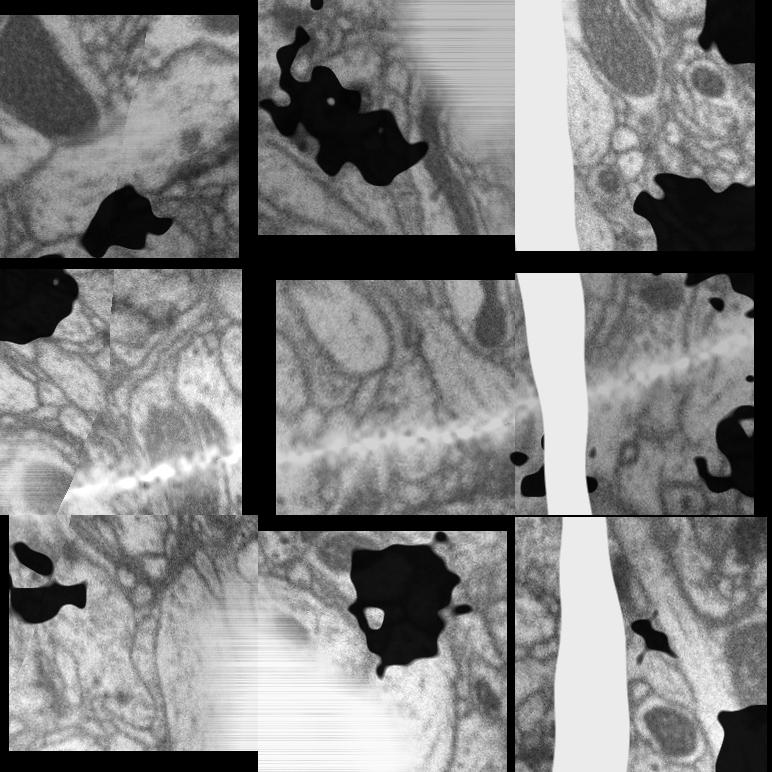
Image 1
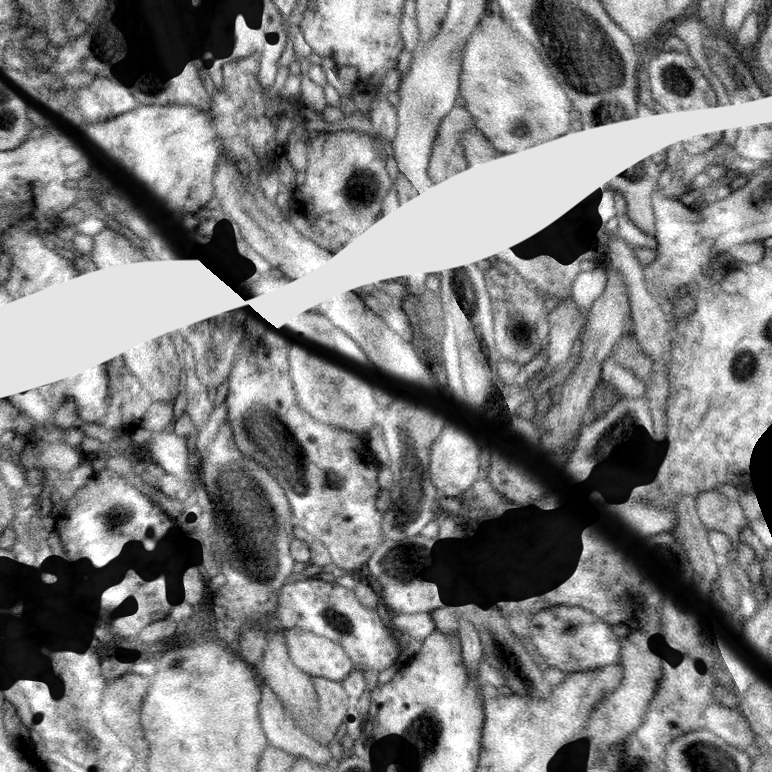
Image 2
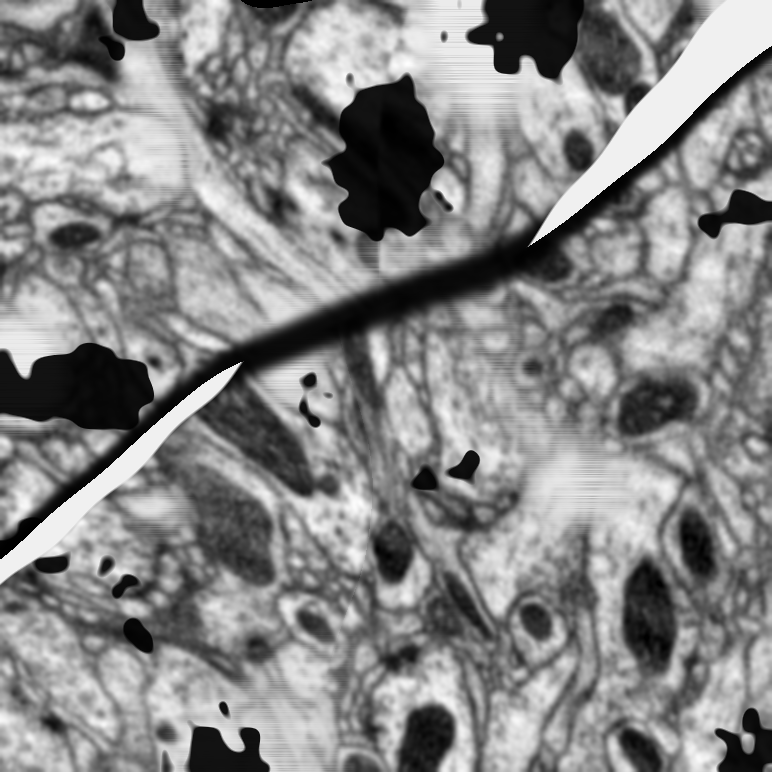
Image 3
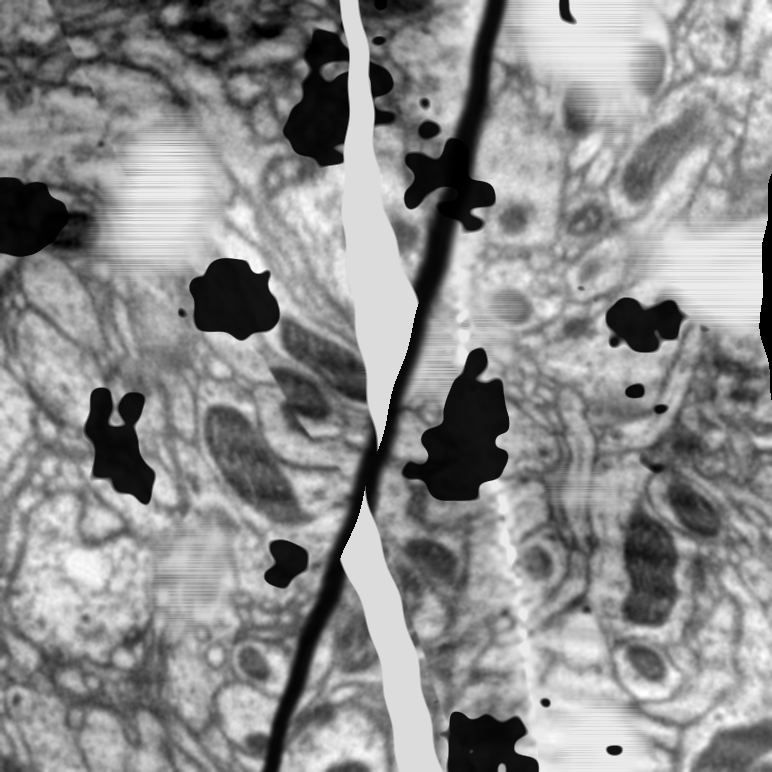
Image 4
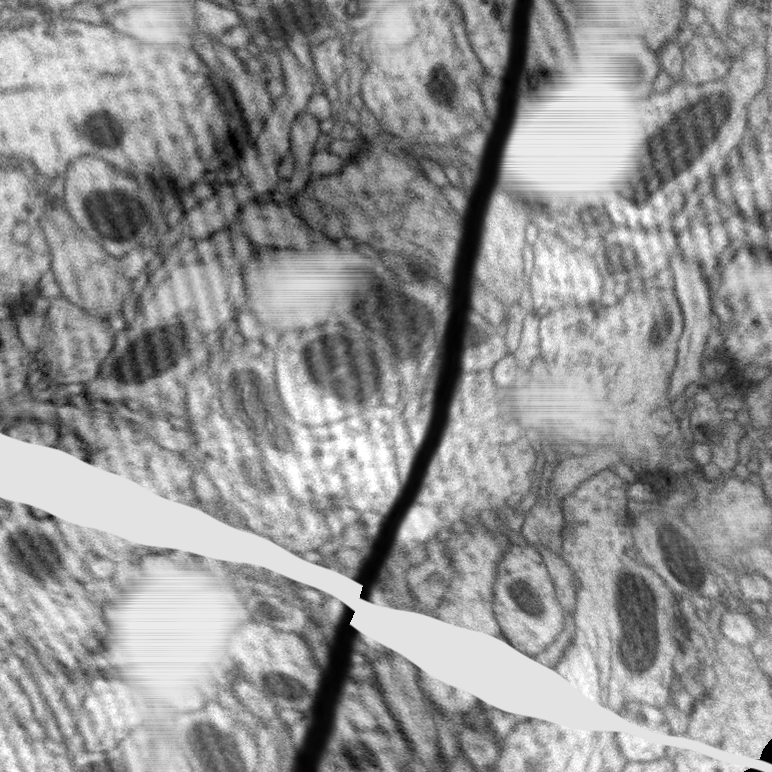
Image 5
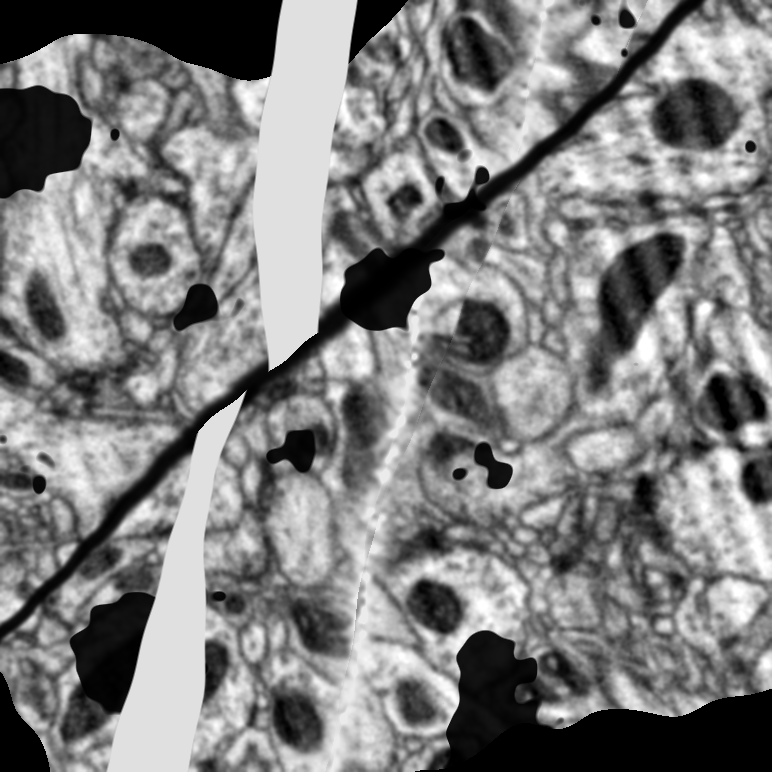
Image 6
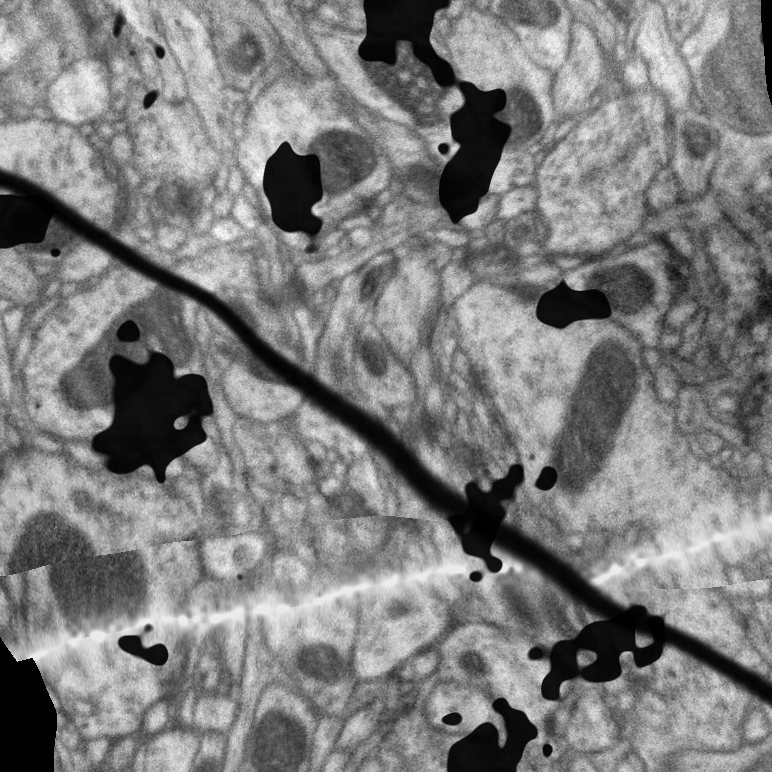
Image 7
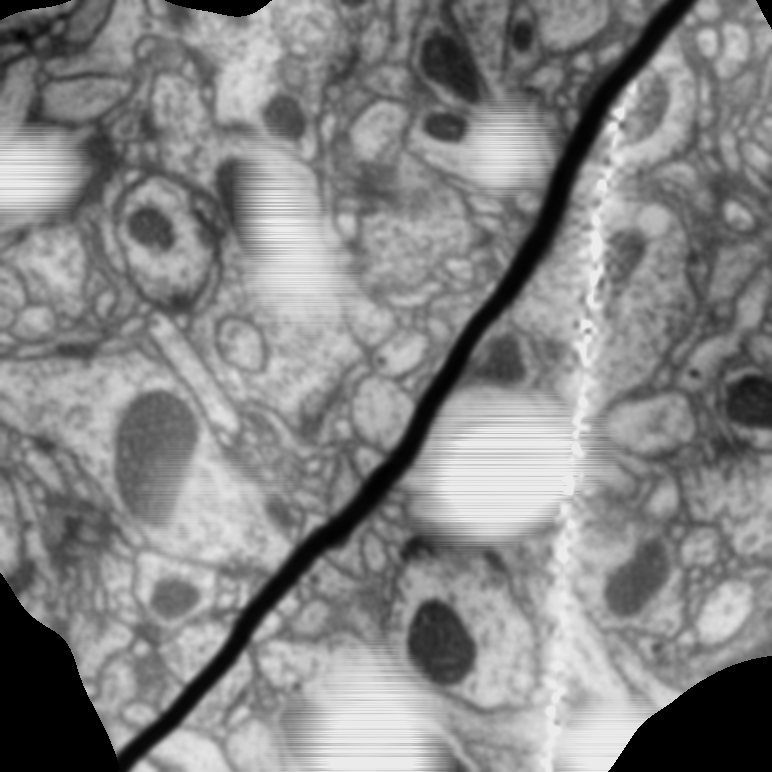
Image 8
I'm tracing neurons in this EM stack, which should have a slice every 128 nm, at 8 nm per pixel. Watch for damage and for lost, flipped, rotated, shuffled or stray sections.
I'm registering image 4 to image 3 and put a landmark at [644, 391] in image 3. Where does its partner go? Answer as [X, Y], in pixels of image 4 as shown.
[609, 394]

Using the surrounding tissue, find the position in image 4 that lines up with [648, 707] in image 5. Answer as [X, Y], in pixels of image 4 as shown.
[661, 656]

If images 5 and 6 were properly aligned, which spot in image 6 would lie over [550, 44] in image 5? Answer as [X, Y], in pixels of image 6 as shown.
[300, 756]

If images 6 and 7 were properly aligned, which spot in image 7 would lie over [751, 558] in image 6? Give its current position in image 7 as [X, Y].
[44, 139]

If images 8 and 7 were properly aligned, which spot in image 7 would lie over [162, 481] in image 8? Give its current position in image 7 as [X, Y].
[584, 409]

